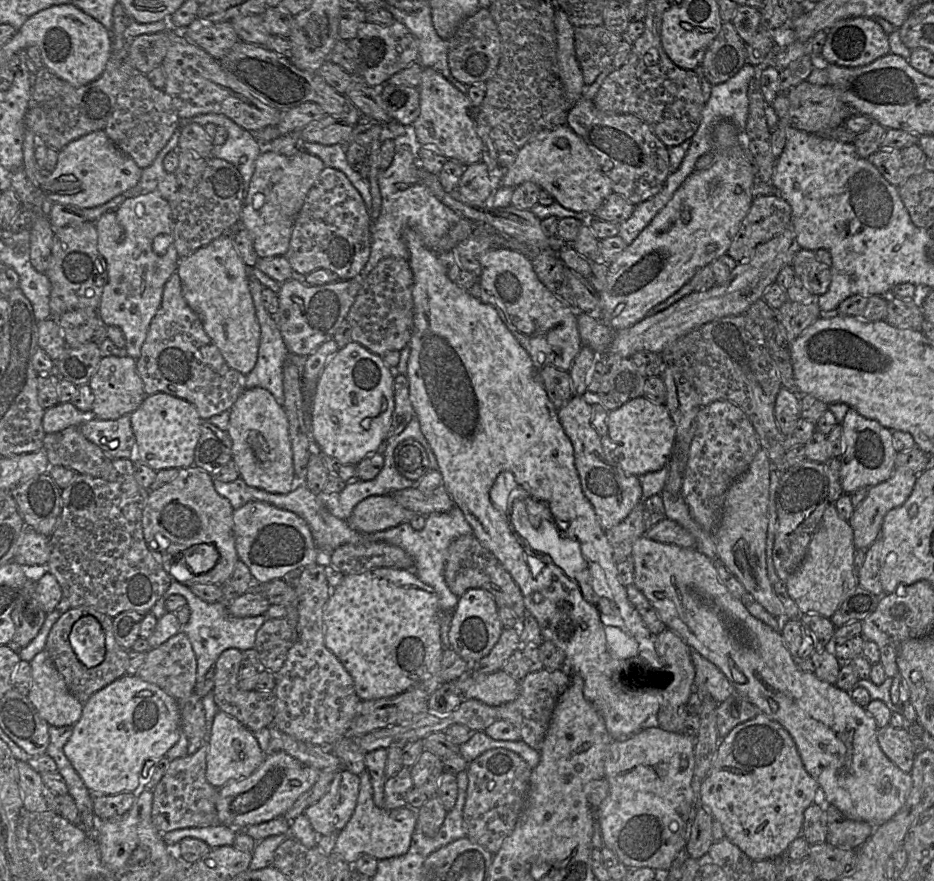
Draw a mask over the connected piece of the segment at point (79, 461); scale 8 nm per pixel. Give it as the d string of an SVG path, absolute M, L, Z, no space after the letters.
M80 426L45 434L43 442L50 466L63 466L95 478L108 477L112 461L97 445L84 437Z

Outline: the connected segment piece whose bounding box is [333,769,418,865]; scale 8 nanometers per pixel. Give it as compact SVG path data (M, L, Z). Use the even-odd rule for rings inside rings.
M366 769L359 776L360 790L357 806L349 822L338 833L333 852L339 854L351 865L364 854L371 855L377 860L406 854L417 826L417 811L407 806L394 810L377 807L374 803L369 771Z

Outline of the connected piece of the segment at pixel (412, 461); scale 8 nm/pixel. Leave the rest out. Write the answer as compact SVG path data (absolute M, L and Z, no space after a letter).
M406 439L396 447L394 461L398 472L411 481L418 481L429 467L424 447L414 439Z

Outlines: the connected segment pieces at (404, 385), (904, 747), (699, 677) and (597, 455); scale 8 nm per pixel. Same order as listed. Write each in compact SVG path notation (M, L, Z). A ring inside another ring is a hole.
M395 374L393 390L394 411L386 441L400 434L415 415L409 399L409 382L406 375Z
M888 724L877 729L877 738L884 754L903 772L910 773L916 755L907 730Z
M693 649L691 659L695 667L694 691L700 696L708 693L716 703L721 703L734 692L734 687L717 666Z
M587 390L584 396L573 396L565 406L558 410L558 417L573 447L575 468L582 491L591 503L599 524L606 531L618 525L638 503L643 502L643 495L638 476L626 474L615 463L606 459L601 437L591 422L590 394L594 393Z

